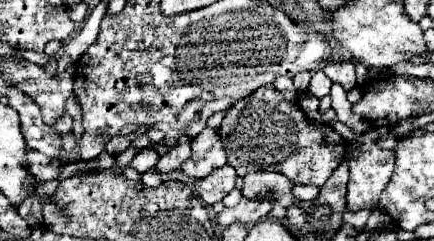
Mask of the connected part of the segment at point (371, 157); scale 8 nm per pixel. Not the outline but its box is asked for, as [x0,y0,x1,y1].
[347,127,395,211]

